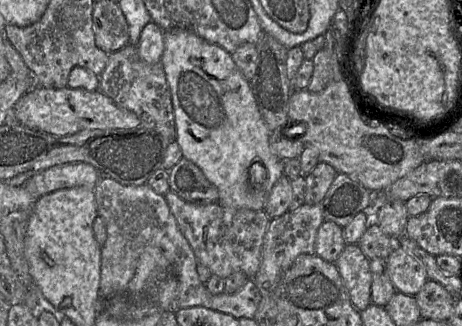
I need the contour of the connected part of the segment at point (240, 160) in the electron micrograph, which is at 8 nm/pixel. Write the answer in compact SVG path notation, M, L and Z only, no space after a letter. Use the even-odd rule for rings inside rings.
M174 29L164 31L161 65L171 93L175 142L182 151L182 157L198 166L207 180L217 188L217 203L221 206L264 210L274 184L284 175L283 166L286 160L279 159L271 152L271 133L261 116L250 82L239 71L231 54L191 31ZM255 163L261 164L265 170L265 179L261 184L257 183L256 176L250 176L249 173L250 167Z

